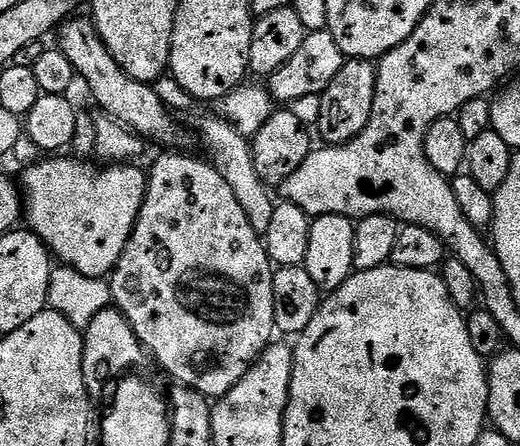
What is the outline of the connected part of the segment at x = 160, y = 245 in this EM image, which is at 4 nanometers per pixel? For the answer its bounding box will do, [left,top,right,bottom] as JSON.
[110,154,277,400]

